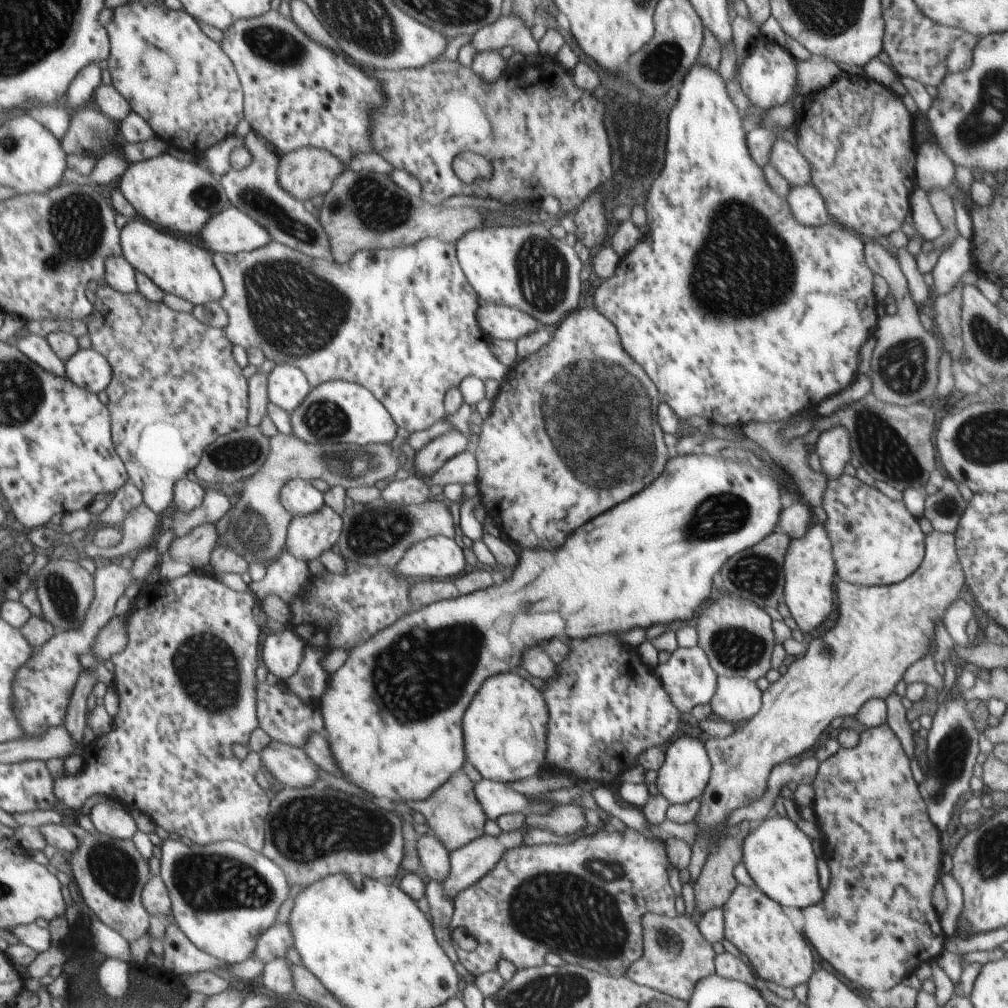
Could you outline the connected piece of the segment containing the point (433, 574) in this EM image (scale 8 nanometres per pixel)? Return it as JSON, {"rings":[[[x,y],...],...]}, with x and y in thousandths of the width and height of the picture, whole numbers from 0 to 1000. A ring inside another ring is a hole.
{"rings":[[[433,531],[411,539],[391,563],[394,570],[443,574],[460,567],[462,554],[450,535]]]}

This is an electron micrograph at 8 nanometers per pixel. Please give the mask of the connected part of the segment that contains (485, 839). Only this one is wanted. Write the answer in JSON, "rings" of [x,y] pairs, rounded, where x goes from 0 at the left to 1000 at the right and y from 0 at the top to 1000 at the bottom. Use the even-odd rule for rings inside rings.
{"rings":[[[520,817],[520,819],[511,824],[498,825],[492,829],[484,828],[481,825],[476,831],[465,835],[457,842],[448,844],[446,848],[446,867],[438,875],[441,881],[441,888],[450,891],[455,885],[462,883],[462,881],[474,875],[474,872],[484,867],[498,853],[503,844],[515,842],[518,838],[522,838],[521,828],[523,827],[523,821],[527,820]]]}

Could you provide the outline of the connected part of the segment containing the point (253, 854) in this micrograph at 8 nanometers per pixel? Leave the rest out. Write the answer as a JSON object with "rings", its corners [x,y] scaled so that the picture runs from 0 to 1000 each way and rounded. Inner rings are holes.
{"rings":[[[166,832],[159,841],[159,869],[170,891],[170,913],[198,941],[225,956],[242,954],[251,948],[255,933],[275,915],[276,903],[286,893],[289,877],[285,867],[262,846],[236,834],[218,834],[207,838],[182,832]]]}

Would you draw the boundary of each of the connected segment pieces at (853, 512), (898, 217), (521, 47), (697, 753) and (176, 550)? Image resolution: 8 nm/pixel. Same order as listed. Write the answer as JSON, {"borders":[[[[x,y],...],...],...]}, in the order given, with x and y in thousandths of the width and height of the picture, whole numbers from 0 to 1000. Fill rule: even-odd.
{"borders":[[[[835,469],[820,476],[814,502],[820,510],[817,519],[825,539],[829,572],[846,580],[886,580],[901,573],[915,560],[918,551],[918,531],[911,521],[912,515],[899,504],[896,495],[888,497],[868,482],[857,480],[849,471]]],[[[837,71],[831,74],[823,85],[820,85],[812,91],[808,91],[808,93],[801,93],[799,95],[795,108],[790,111],[788,122],[791,125],[791,148],[803,161],[805,167],[805,183],[808,184],[816,194],[823,214],[827,215],[831,222],[851,231],[854,236],[859,239],[867,239],[870,238],[870,236],[875,236],[875,234],[881,236],[882,232],[889,230],[889,228],[893,228],[893,224],[897,222],[899,214],[904,210],[902,196],[905,190],[910,187],[910,179],[908,176],[910,151],[906,140],[905,116],[904,111],[896,102],[895,96],[890,94],[884,87],[878,86],[876,83],[869,81],[861,75],[856,76],[854,74]]],[[[497,15],[492,22],[473,30],[466,43],[472,48],[473,54],[478,51],[496,51],[500,46],[508,46],[510,51],[517,51],[521,58],[535,53],[527,29],[514,15]]],[[[685,730],[671,731],[669,736],[660,740],[660,753],[652,767],[652,782],[665,799],[694,791],[705,769],[705,754],[699,738]]],[[[213,519],[195,522],[185,533],[173,535],[167,552],[188,560],[190,564],[202,564],[207,561],[209,548],[216,538]]]]}

